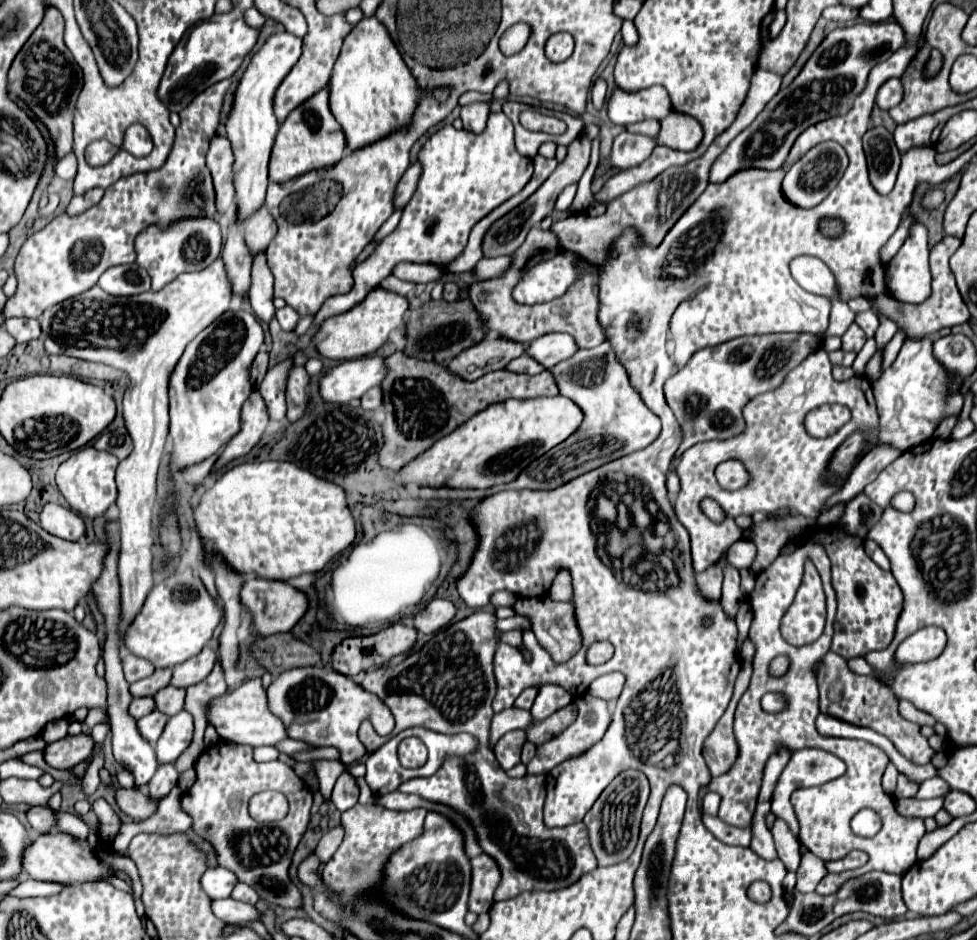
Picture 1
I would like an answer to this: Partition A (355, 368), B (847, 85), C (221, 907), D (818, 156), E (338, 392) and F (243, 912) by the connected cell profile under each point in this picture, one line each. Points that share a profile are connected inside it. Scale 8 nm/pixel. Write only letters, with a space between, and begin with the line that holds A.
A E
B
C F
D

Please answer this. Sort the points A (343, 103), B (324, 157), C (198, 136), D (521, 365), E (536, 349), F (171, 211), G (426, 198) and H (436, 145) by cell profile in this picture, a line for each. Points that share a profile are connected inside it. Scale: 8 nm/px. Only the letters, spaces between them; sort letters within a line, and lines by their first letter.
A
B
C F
D
E
G H

